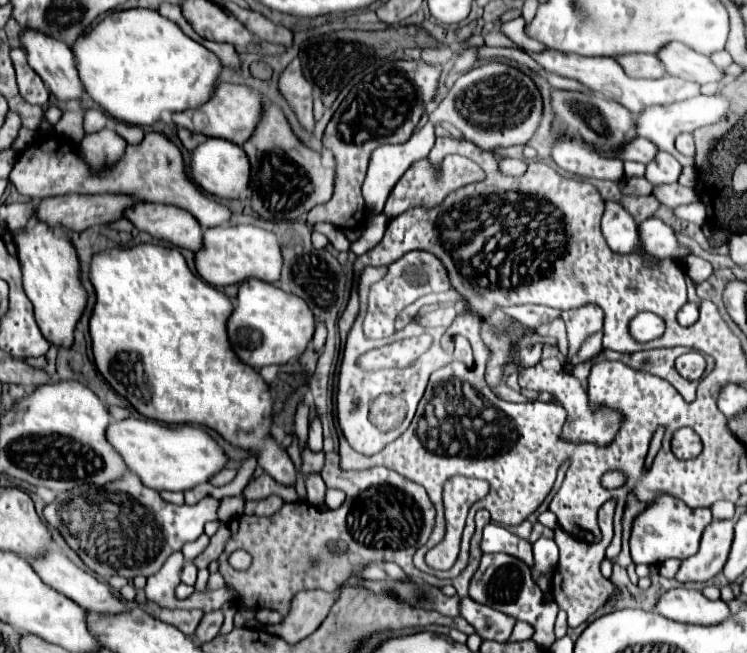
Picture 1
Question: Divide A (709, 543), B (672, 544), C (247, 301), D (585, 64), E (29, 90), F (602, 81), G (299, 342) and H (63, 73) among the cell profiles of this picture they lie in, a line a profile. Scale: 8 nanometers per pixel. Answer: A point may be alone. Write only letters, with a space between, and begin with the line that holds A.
A
B
C G
D F
E
H

